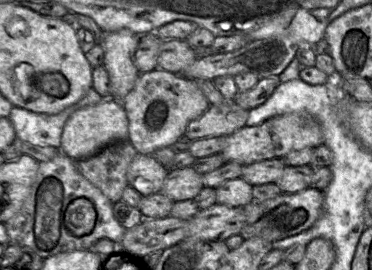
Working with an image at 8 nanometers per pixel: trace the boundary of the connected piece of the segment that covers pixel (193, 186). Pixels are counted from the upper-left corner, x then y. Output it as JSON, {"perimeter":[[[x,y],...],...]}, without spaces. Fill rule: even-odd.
{"perimeter":[[[192,167],[169,170],[162,191],[173,202],[195,199],[203,189],[203,175]]]}

